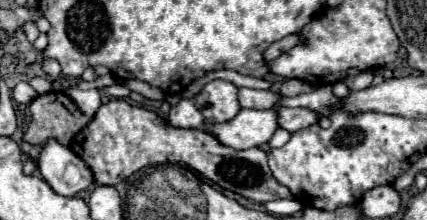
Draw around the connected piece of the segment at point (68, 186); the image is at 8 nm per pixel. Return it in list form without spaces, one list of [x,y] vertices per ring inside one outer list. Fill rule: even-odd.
[[[50,140],[46,146],[42,146],[38,156],[38,170],[56,194],[68,198],[86,190],[94,182],[90,168],[70,148],[56,140]],[[70,168],[76,168],[76,180],[68,174]]]

